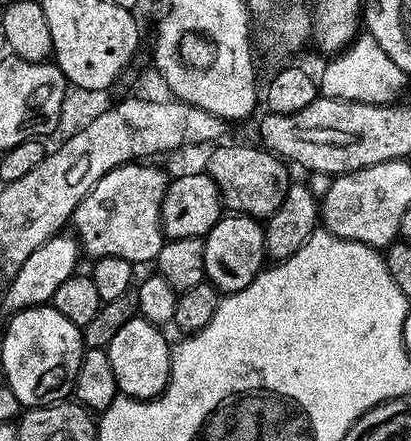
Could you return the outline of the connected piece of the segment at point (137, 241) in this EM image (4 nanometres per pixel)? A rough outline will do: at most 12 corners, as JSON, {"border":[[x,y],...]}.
{"border":[[126,162],[70,222],[81,251],[155,263],[169,175]]}

